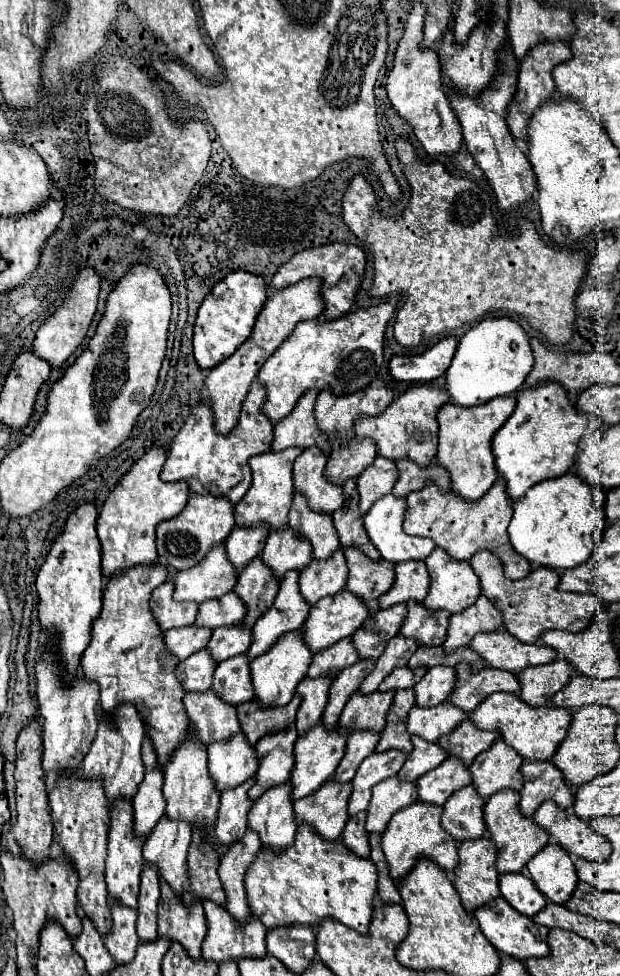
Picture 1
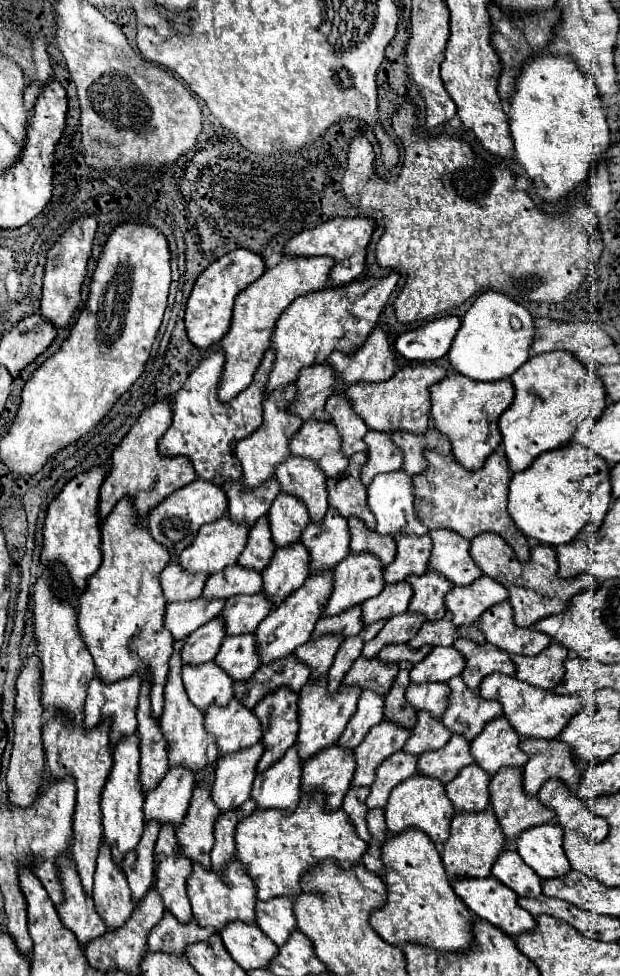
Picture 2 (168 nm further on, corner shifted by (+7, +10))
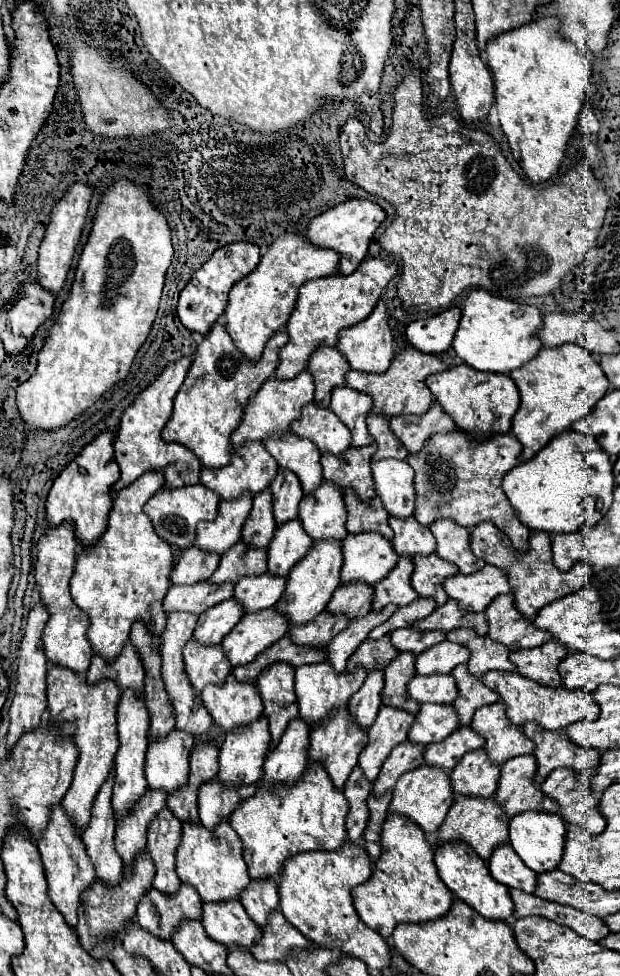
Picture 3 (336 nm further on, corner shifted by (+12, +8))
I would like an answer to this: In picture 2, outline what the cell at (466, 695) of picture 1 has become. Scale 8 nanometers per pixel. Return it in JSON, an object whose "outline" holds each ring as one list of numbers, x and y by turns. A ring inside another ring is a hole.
{"outline":[[459,638,459,642,453,644,455,650,459,650,465,656,465,670,461,672,463,682,473,690,479,692,479,684,485,676,501,672,507,676,515,674,515,664,511,662,511,656,491,644,475,644,467,638]]}

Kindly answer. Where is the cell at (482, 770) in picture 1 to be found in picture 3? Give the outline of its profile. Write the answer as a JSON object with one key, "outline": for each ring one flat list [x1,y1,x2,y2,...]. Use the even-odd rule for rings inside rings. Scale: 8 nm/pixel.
{"outline":[[502,700,478,708,470,726,486,738,486,752,494,764,504,764,514,756,532,754,534,750,534,742,508,720]]}

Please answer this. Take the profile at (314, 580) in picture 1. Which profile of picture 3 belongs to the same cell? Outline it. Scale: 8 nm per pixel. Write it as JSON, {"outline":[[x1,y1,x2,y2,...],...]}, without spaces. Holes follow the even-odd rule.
{"outline":[[322,480,312,494,306,494,298,516,314,540,344,540,348,534,344,492,334,482]]}

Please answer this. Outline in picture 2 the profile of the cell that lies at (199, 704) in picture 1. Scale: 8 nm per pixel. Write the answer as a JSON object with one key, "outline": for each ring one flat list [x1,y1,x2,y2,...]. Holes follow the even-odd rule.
{"outline":[[207,662,207,666,183,666,183,684,189,700,203,712,211,704,227,706,233,698,233,680,223,670,217,670,215,662]]}

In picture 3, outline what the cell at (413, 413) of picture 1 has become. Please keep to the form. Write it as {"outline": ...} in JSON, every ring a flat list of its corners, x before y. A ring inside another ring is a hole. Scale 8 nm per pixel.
{"outline":[[406,346,400,350,400,354,394,356,390,368,382,374,368,374,360,370,350,370,346,374,346,384,354,390,366,392,374,398,374,408,372,412,376,414,386,414,386,416,398,416,398,414,424,414,430,404,432,404,432,392,426,386,426,378,434,372,442,372,448,366,436,358,434,354,420,352,412,346]]}

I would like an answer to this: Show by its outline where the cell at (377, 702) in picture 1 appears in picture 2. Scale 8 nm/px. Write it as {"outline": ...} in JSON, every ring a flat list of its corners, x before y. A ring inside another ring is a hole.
{"outline":[[359,658,351,666,347,676,343,678,341,688,357,686,359,690,373,690,385,698,393,680,397,678,397,668,399,666,383,666,383,662,379,662,379,658,375,658,375,660]]}

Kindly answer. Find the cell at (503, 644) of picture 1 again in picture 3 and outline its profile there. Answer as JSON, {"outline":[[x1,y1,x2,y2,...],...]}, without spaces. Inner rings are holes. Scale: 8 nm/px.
{"outline":[[498,596,498,600,490,602,490,608,486,608,486,618,490,622,488,634,492,640,504,644,510,652,518,648,536,648,548,642,552,636,546,630,540,630,532,624,532,620,524,618,516,606,514,596]]}

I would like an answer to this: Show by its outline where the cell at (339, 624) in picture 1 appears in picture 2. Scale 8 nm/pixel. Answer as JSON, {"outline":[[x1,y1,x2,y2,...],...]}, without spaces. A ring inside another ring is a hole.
{"outline":[[349,554,333,568,333,592,323,604,323,618,337,616,383,590,383,566,373,554]]}

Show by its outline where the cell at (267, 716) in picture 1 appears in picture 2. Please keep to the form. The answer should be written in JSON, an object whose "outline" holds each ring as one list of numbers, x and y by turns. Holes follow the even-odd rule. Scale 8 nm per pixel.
{"outline":[[293,654,275,666,261,666,247,682,235,682,235,698,249,710,267,694,287,686,291,692,301,692,307,682,307,666,299,666]]}

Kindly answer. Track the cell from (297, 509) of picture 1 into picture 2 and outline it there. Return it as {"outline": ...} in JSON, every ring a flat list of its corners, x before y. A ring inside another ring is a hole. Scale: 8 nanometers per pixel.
{"outline":[[291,458,275,470,275,478,279,482,279,488,283,494,291,494,299,498,313,524,321,524,329,502,327,502,327,490,325,490,325,478,319,474,317,466,311,466,311,462,303,462,303,458]]}

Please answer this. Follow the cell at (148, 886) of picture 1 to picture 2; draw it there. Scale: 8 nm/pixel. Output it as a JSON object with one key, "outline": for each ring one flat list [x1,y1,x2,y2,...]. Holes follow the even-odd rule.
{"outline":[[145,826,139,846,135,848,135,852,131,850,131,854,127,854,127,862,123,862,123,870,129,880,135,904,139,904,153,886,153,874,155,874,153,846,157,834,159,834,159,826]]}

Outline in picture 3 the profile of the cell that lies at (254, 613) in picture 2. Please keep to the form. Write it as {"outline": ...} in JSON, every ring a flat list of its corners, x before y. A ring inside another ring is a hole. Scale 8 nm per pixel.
{"outline":[[264,572,262,576,244,576,236,588,234,598,244,604,246,612,258,612,274,606,286,588,286,578]]}

